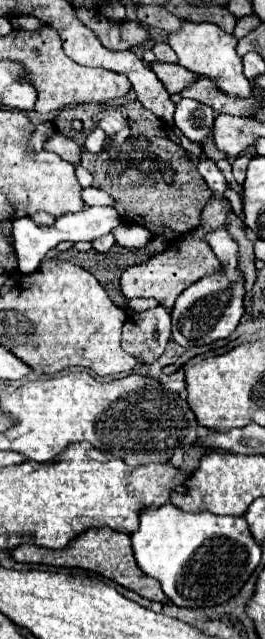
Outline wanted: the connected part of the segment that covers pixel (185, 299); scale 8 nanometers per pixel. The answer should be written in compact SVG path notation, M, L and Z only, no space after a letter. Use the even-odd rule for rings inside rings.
M215 230L205 236L211 244L213 252L221 260L221 274L205 276L197 284L191 284L175 302L171 312L173 316L173 340L179 346L203 346L215 340L227 338L239 324L243 316L243 276L239 276L237 266L237 242L229 236L229 232Z

